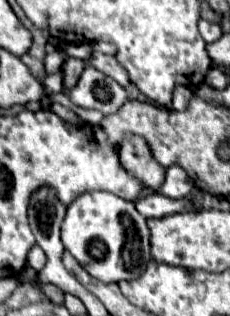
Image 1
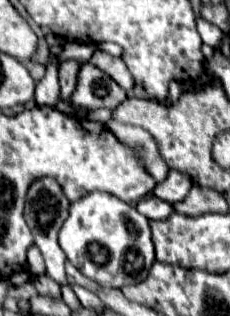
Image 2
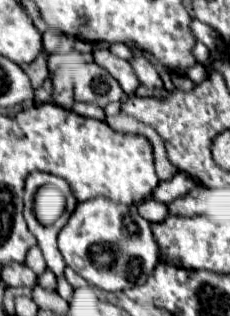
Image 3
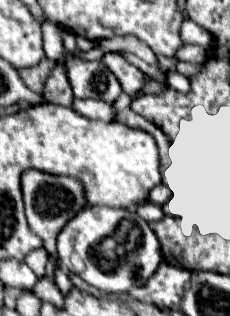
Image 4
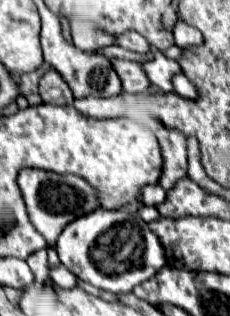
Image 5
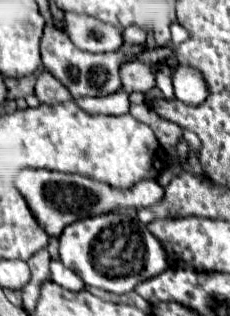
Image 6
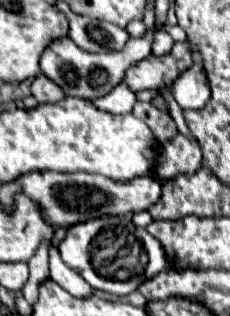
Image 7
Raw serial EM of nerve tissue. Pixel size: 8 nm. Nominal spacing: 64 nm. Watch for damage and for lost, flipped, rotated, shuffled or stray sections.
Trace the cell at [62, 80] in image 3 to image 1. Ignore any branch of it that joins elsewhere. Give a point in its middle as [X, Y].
[72, 70]

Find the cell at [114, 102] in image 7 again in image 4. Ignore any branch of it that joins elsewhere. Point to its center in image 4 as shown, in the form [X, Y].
[96, 110]

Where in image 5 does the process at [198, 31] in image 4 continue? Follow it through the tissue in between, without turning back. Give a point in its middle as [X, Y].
[184, 35]

